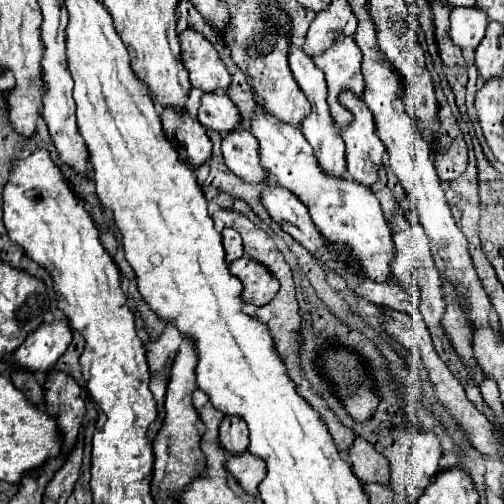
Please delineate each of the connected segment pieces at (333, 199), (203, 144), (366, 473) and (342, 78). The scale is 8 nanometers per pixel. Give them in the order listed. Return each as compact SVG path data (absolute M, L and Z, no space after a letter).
M257 107L257 111L253 113L251 133L259 141L259 157L263 169L277 185L291 189L309 207L309 215L315 227L323 233L323 237L327 237L339 247L347 247L355 263L363 267L363 273L369 279L387 279L387 275L391 275L391 259L395 255L391 243L391 229L375 193L355 183L353 179L341 181L325 175L301 129L281 123L263 107Z
M167 109L161 113L161 123L165 133L171 135L179 157L193 169L199 169L211 159L211 139L199 121L191 119L187 113L175 113L173 109Z
M353 437L347 457L349 463L355 467L355 475L361 483L389 485L389 461L381 453L377 453L363 437Z
M343 37L325 51L323 55L315 57L313 63L325 73L327 81L327 105L331 117L339 129L351 123L351 111L347 111L339 103L339 95L343 91L355 91L355 95L363 97L363 75L361 75L361 51L355 45L353 37Z

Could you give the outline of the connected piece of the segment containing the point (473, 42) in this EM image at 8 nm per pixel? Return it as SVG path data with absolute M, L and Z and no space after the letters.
M457 7L455 11L451 11L451 29L449 29L451 41L461 51L467 51L467 53L475 51L485 35L487 23L489 23L487 15L481 9Z

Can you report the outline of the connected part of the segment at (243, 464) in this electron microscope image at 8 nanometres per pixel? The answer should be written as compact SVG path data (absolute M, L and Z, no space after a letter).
M247 451L245 455L229 457L227 459L227 469L249 495L259 497L259 483L263 481L265 467L263 467L263 463L259 463L259 459L255 455L251 455Z

